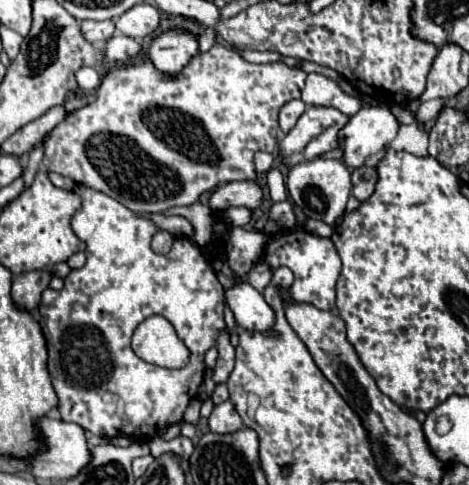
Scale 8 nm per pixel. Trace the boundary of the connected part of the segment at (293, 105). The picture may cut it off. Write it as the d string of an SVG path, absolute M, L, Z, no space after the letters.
M301 99L287 101L287 103L281 107L279 125L281 125L281 131L283 131L283 133L289 133L289 131L297 125L297 121L299 121L299 117L303 115L305 107L307 107L307 105L305 105Z

